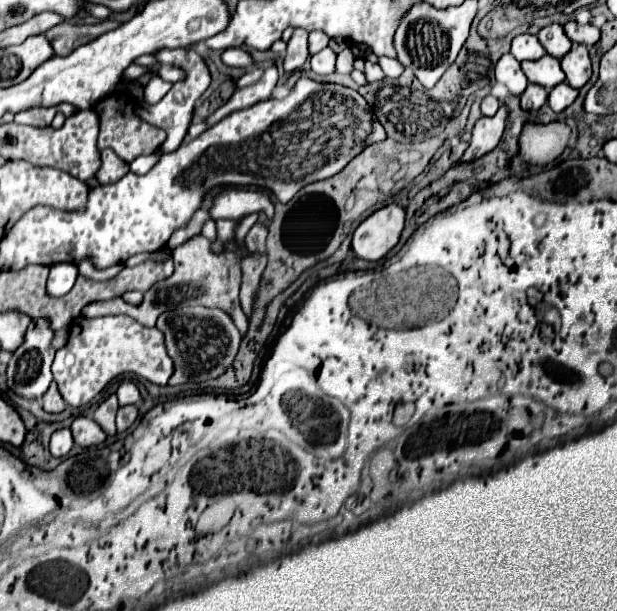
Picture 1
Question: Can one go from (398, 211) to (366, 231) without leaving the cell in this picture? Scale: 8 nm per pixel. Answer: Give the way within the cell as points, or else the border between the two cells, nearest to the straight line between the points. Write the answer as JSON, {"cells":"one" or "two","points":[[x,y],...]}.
{"cells":"one","points":[[387,225]]}

